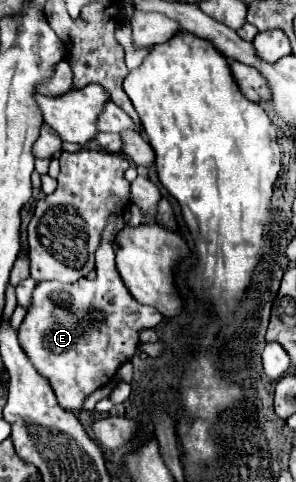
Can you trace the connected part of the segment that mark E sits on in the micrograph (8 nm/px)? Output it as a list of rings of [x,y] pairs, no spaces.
[[[122,214],[112,216],[112,220],[108,220],[102,242],[95,254],[96,280],[80,278],[74,284],[38,282],[34,292],[32,292],[32,304],[30,304],[26,318],[18,330],[18,338],[20,338],[24,352],[28,354],[32,364],[40,370],[40,374],[50,380],[52,390],[58,398],[58,404],[64,410],[80,410],[84,400],[94,390],[106,386],[112,380],[112,376],[118,372],[118,368],[124,362],[132,360],[132,356],[138,348],[138,342],[140,342],[138,334],[144,328],[152,328],[162,320],[162,314],[156,308],[144,306],[144,304],[134,300],[134,296],[128,292],[128,288],[124,286],[124,282],[118,274],[115,253],[112,250],[112,240],[114,240],[116,232],[120,232],[124,226],[126,224],[124,224]]]

